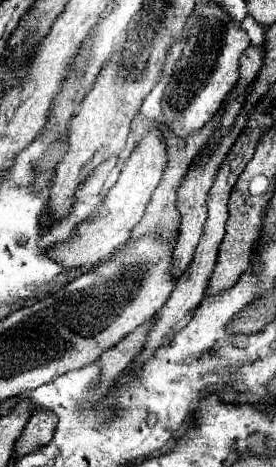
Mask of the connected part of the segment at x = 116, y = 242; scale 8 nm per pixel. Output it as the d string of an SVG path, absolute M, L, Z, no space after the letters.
M151 128L149 134L131 152L129 160L125 162L125 166L121 170L117 184L109 190L107 200L103 202L101 210L97 214L93 214L89 220L81 222L79 236L73 238L73 242L65 242L65 246L57 246L57 260L59 262L65 262L67 266L73 266L73 268L79 268L79 266L89 268L89 266L95 266L97 262L109 258L111 252L115 252L117 248L121 248L129 240L131 230L143 218L145 208L151 200L151 194L163 176L165 162L167 162L165 148L167 146L165 146L165 140L161 138L161 130Z

